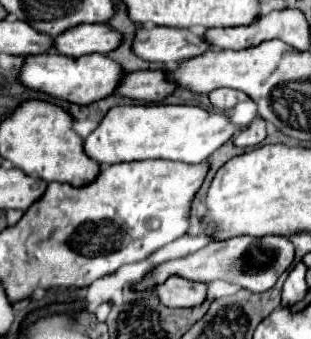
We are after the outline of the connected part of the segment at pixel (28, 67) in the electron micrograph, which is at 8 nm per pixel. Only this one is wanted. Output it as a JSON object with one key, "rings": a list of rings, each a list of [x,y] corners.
{"rings":[[[62,54],[28,56],[20,74],[20,80],[24,86],[46,92],[54,98],[60,98],[72,104],[92,104],[112,96],[116,92],[116,86],[120,86],[122,78],[124,78],[122,66],[104,54],[88,54],[80,58],[70,58]]]}

